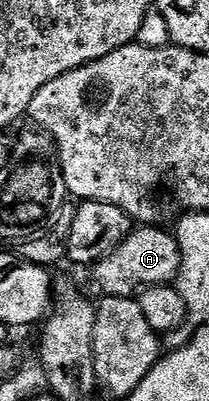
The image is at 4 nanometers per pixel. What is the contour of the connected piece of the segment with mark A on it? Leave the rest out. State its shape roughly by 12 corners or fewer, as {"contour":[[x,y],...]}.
{"contour":[[139,226],[94,265],[100,293],[178,281],[179,241]]}

